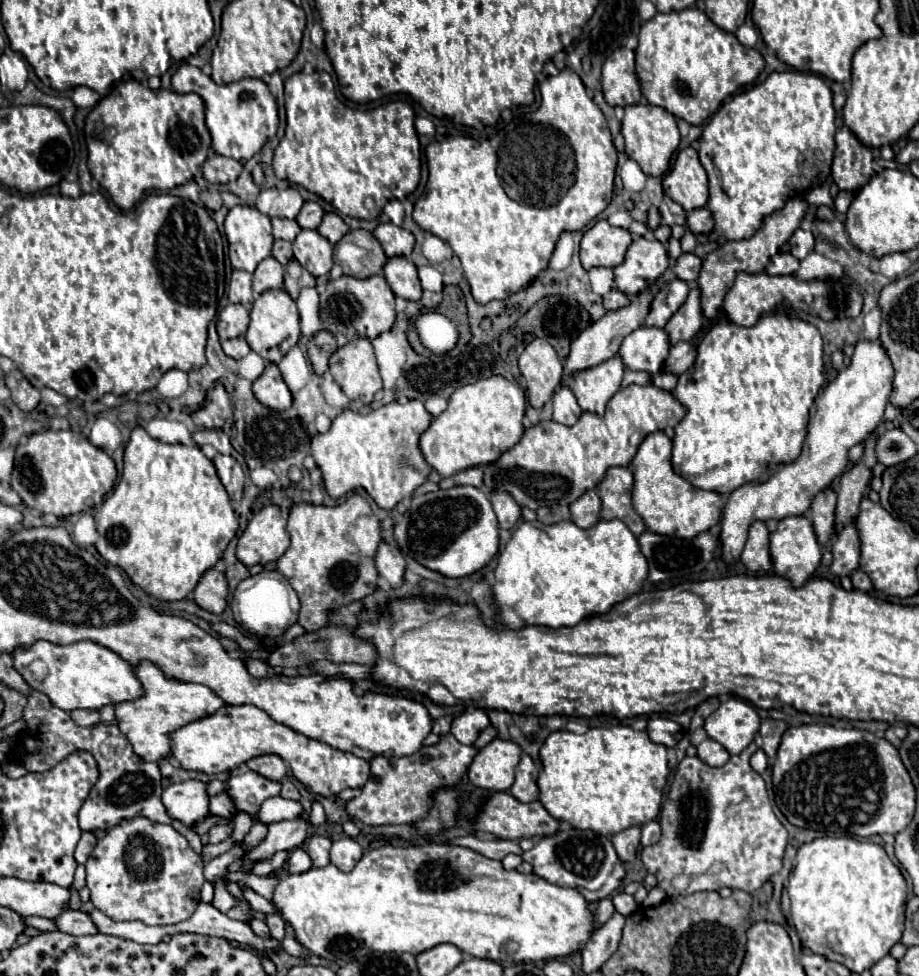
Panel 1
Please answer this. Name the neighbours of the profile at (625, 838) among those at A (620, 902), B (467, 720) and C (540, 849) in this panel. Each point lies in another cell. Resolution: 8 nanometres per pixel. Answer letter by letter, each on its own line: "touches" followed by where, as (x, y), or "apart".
A: apart
B: apart
C: touches (615, 851)

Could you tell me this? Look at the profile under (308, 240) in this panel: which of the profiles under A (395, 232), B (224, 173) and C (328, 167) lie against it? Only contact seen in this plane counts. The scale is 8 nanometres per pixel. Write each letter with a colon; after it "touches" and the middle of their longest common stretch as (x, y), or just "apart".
A: apart
B: apart
C: apart

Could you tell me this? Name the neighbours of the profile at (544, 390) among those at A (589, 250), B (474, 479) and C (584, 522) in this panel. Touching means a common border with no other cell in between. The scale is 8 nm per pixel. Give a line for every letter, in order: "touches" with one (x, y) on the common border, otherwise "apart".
A: apart
B: apart
C: apart

